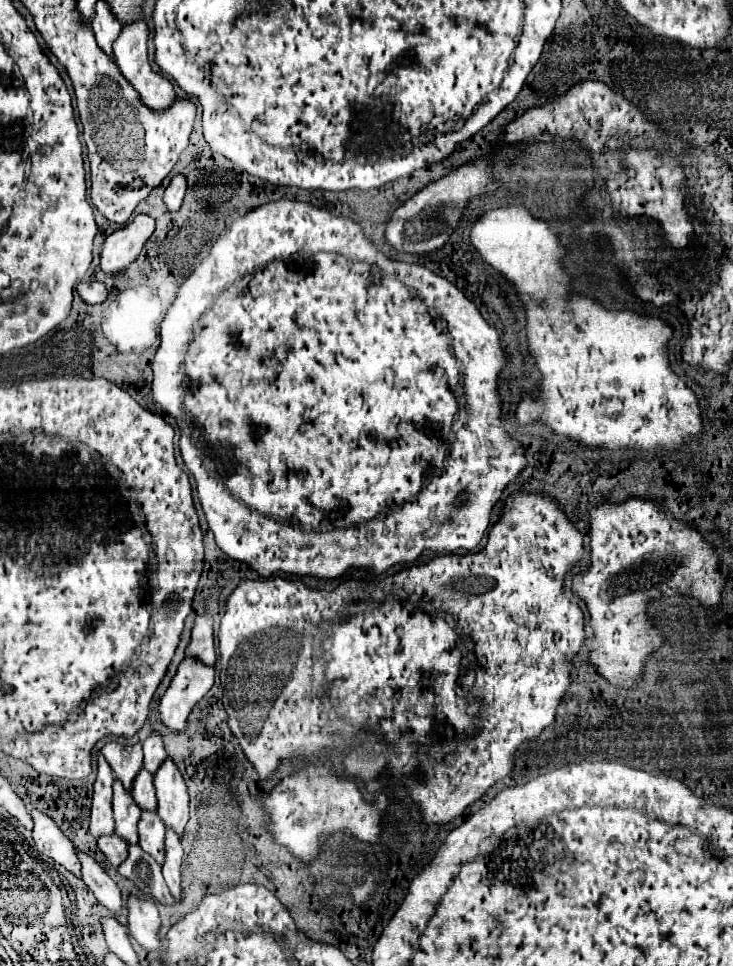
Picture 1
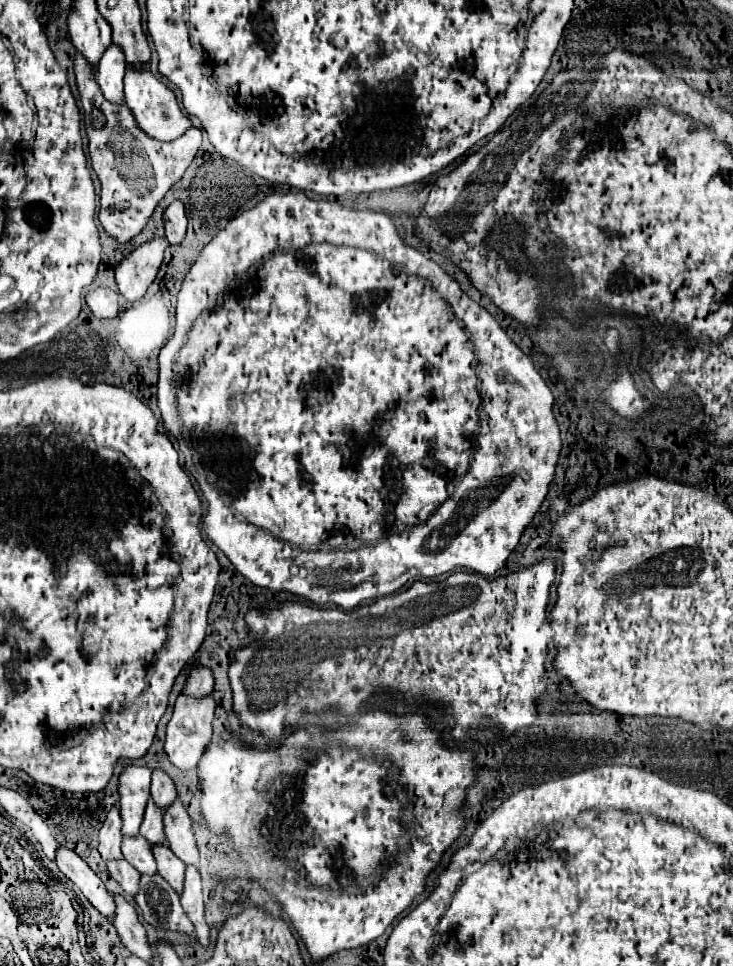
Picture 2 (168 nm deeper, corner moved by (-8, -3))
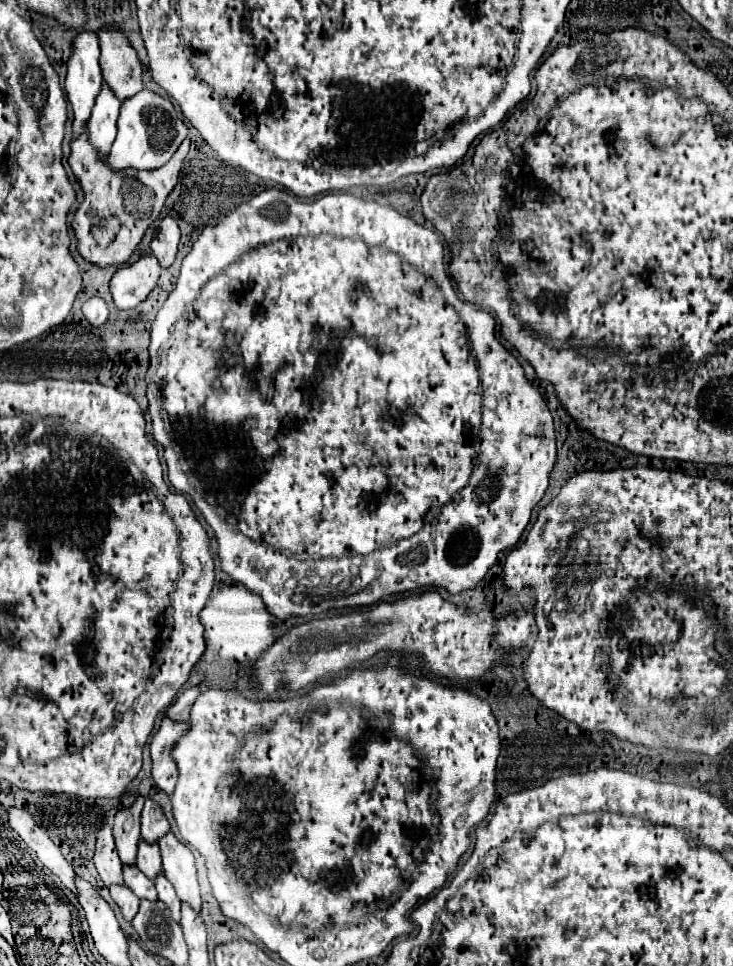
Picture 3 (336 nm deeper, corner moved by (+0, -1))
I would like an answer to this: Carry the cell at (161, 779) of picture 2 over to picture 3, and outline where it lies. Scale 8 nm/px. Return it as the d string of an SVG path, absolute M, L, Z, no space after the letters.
M151 799L145 801L143 813L141 813L141 837L147 843L157 843L159 837L165 837L169 833L169 823L163 815L163 811L159 809L159 805L155 805Z

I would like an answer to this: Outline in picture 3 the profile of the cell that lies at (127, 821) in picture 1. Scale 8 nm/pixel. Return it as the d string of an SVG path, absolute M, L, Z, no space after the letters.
M125 867L123 869L123 877L125 877L125 885L139 897L139 899L147 899L147 901L157 901L157 891L155 885L137 869L137 867Z

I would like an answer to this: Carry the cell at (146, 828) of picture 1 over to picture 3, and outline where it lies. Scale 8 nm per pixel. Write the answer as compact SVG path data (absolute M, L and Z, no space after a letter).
M159 875L159 877L157 877L157 881L155 881L155 887L157 887L159 899L169 907L171 917L179 923L179 917L181 917L181 901L177 899L173 885L165 879L165 875Z

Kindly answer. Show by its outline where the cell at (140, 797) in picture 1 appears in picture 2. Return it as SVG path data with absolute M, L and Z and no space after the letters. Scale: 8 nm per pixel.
M147 803L147 811L145 811L145 819L141 825L141 835L151 843L165 843L165 835L163 835L163 811L159 811L159 807L155 807L155 803Z

